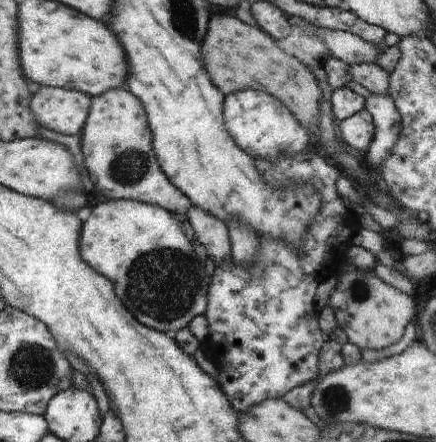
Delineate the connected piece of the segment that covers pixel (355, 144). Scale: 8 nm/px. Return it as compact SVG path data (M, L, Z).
M367 109L360 110L340 122L343 144L353 152L363 152L369 148L375 134L373 118Z

